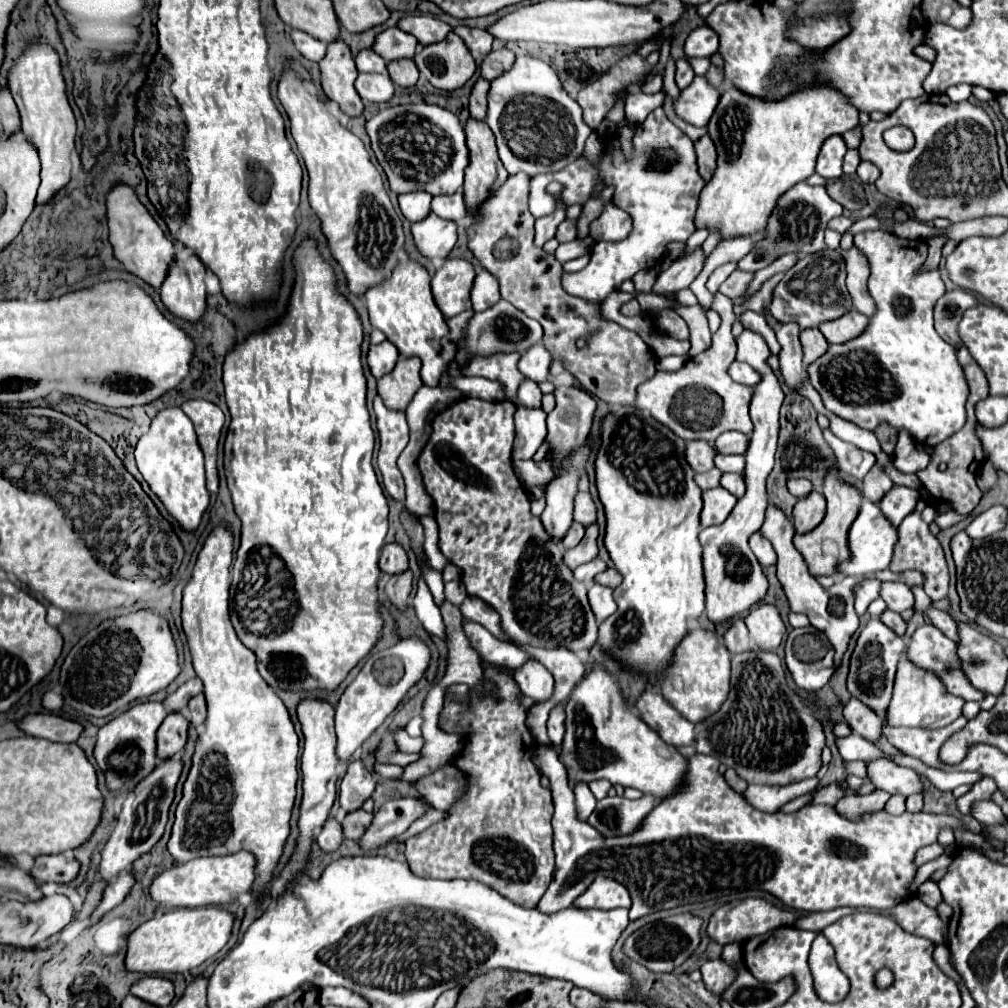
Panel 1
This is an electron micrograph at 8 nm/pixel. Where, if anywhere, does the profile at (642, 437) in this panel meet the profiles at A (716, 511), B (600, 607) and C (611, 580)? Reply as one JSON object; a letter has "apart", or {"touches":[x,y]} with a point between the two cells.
{"A":{"touches":[701,509]},"B":{"touches":[614,611]},"C":{"touches":[622,577]}}

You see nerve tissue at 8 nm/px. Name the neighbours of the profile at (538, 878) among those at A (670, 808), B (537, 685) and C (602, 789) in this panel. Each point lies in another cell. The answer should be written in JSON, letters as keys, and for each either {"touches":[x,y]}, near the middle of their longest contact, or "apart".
{"A":{"touches":[552,847]},"B":{"touches":[517,683]},"C":"apart"}

